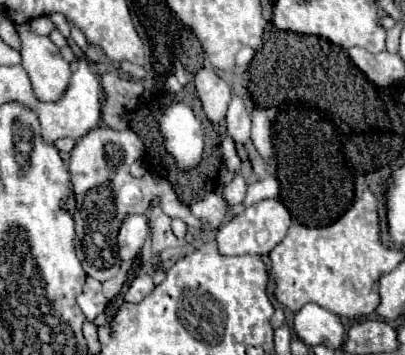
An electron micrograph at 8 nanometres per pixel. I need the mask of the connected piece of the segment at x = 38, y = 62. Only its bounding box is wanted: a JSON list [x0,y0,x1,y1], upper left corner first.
[18,24,72,102]

